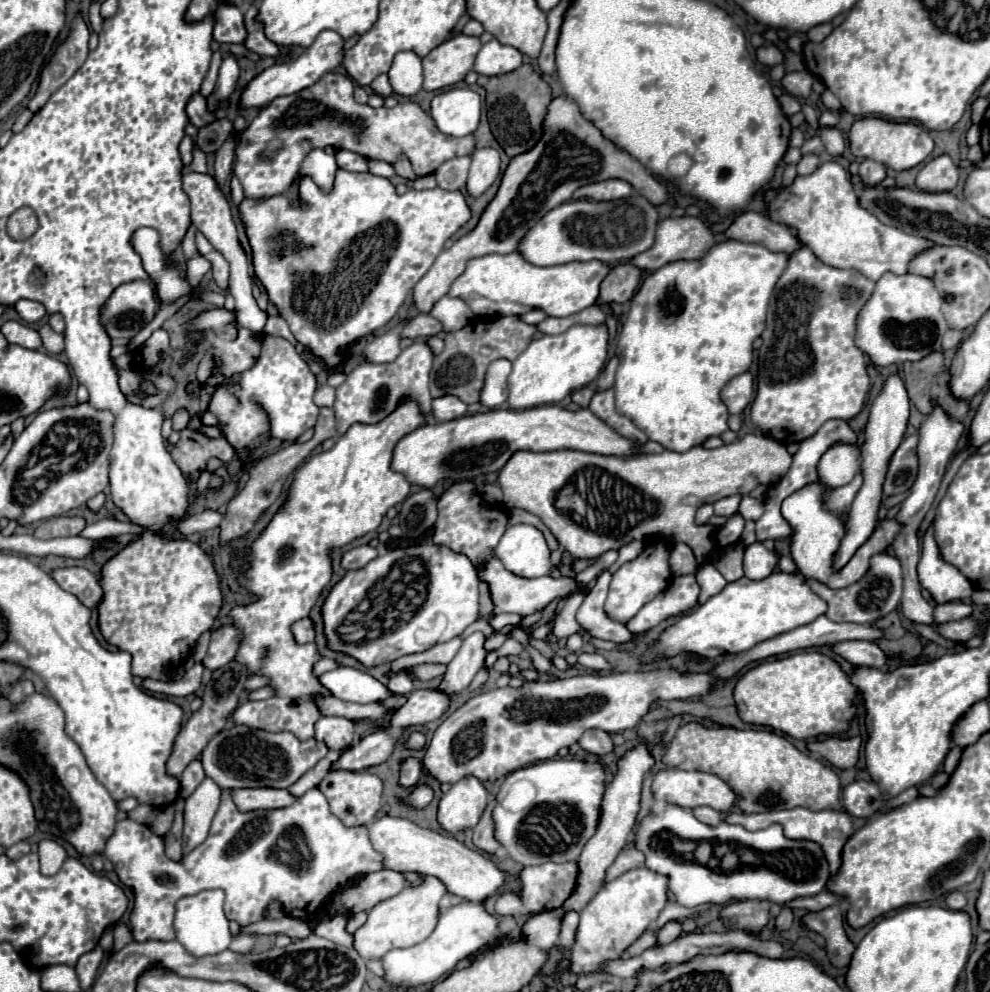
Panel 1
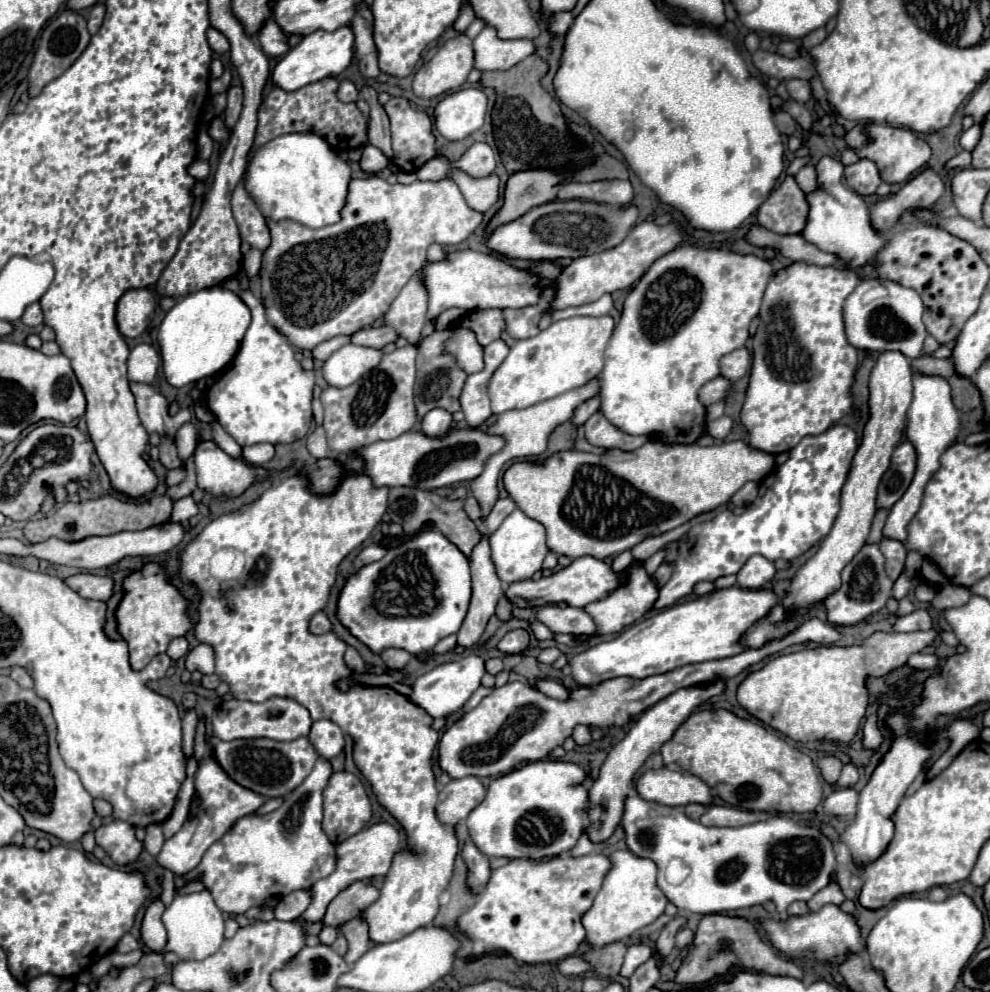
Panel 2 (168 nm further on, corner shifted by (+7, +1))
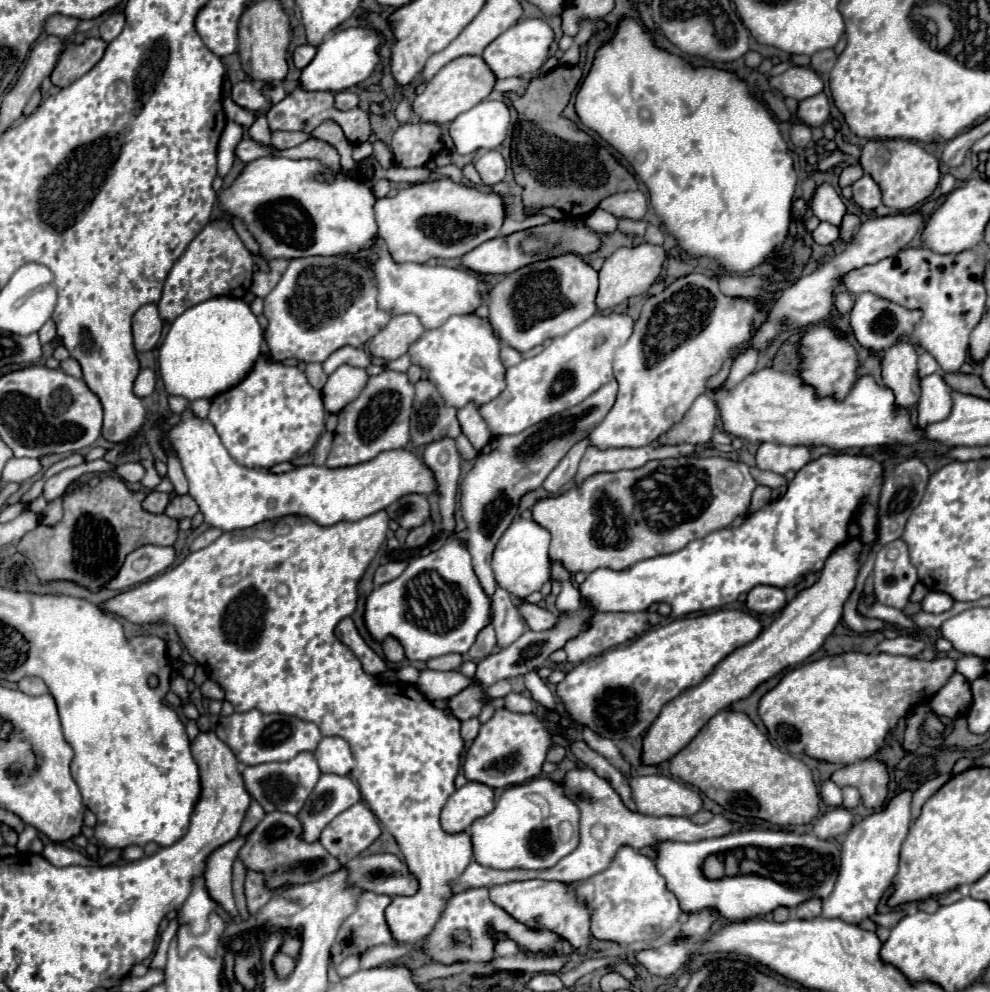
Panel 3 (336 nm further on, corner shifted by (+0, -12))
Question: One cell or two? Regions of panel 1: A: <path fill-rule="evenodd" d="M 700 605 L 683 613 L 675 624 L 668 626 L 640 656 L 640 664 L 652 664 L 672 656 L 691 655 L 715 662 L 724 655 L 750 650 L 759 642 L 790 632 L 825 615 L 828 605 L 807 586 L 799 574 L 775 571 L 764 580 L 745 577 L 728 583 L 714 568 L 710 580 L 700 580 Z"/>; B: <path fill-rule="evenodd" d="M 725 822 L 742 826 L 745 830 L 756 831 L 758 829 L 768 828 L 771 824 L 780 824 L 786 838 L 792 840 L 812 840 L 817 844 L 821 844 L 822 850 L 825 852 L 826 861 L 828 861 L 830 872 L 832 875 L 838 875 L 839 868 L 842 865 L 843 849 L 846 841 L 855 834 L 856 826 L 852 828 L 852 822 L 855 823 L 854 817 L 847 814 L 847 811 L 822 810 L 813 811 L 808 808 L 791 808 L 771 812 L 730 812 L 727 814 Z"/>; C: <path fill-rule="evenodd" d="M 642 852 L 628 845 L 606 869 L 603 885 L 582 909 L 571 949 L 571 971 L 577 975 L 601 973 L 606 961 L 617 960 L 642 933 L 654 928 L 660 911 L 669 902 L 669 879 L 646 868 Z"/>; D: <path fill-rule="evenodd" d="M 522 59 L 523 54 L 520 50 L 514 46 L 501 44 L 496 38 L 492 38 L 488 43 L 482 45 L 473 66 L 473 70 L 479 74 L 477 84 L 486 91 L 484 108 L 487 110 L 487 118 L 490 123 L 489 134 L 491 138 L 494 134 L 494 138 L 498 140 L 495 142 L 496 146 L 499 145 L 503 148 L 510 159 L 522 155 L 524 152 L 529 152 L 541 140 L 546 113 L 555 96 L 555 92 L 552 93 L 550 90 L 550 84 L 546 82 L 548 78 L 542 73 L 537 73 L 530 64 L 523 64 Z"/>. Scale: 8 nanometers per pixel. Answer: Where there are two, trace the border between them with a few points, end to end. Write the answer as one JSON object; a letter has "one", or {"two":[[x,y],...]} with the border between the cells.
{"A":{"two":[[729,583],[714,594],[700,605]]},"B":"one","C":{"two":[[643,865],[632,867],[614,879],[603,883]]},"D":{"two":[[523,64],[503,74],[479,75]]}}

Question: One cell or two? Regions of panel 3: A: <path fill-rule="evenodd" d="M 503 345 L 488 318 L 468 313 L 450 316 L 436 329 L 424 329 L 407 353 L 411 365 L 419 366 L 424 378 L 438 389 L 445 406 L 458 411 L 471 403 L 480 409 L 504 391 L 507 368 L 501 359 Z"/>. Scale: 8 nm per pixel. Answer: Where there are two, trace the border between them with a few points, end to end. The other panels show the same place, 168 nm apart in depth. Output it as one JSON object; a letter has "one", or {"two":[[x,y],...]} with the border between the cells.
{"A":"one"}

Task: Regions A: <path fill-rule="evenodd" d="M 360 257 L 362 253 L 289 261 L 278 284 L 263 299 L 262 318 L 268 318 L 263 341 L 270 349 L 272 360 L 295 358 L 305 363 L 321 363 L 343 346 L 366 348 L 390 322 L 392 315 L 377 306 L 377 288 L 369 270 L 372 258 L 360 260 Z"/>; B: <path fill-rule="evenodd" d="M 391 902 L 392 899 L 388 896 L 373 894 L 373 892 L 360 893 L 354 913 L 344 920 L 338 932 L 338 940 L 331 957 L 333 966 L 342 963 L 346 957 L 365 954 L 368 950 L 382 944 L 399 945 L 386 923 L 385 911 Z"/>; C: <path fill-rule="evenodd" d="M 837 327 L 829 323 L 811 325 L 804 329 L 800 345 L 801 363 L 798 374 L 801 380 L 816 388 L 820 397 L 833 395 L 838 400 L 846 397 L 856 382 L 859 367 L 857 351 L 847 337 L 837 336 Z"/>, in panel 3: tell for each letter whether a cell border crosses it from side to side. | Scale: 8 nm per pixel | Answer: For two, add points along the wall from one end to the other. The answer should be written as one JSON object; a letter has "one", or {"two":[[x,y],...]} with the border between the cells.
{"A":"one","B":"one","C":"one"}

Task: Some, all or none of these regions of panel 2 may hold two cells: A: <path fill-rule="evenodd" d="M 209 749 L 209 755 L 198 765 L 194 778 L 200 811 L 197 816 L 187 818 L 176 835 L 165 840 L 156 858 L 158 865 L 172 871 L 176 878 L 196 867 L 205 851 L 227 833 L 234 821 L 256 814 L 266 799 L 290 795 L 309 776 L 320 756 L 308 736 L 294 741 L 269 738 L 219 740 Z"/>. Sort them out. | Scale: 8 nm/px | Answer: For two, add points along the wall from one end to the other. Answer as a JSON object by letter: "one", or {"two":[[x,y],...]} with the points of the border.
{"A":{"two":[[209,754],[238,784],[250,788],[266,798]]}}

